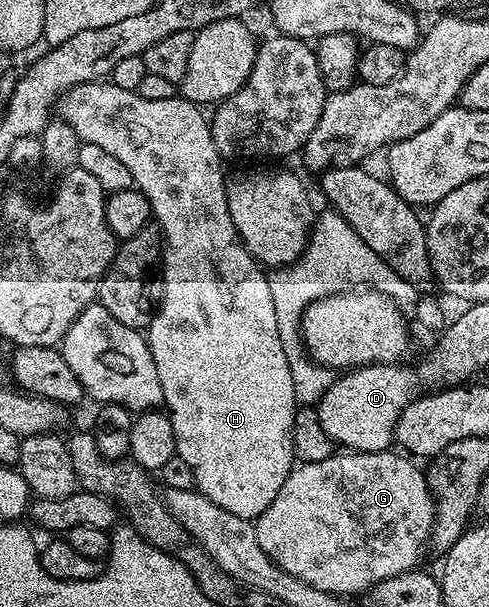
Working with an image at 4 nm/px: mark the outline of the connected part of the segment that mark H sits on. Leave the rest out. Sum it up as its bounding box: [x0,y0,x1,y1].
[59,81,299,521]

